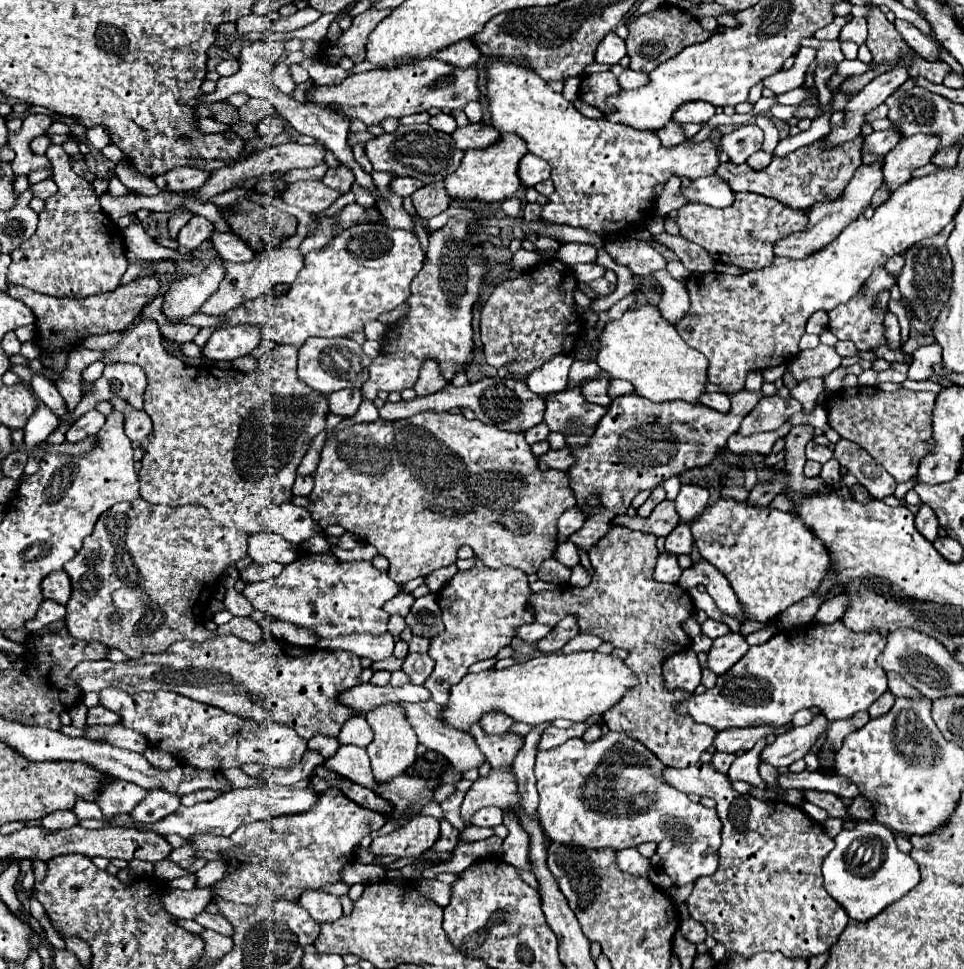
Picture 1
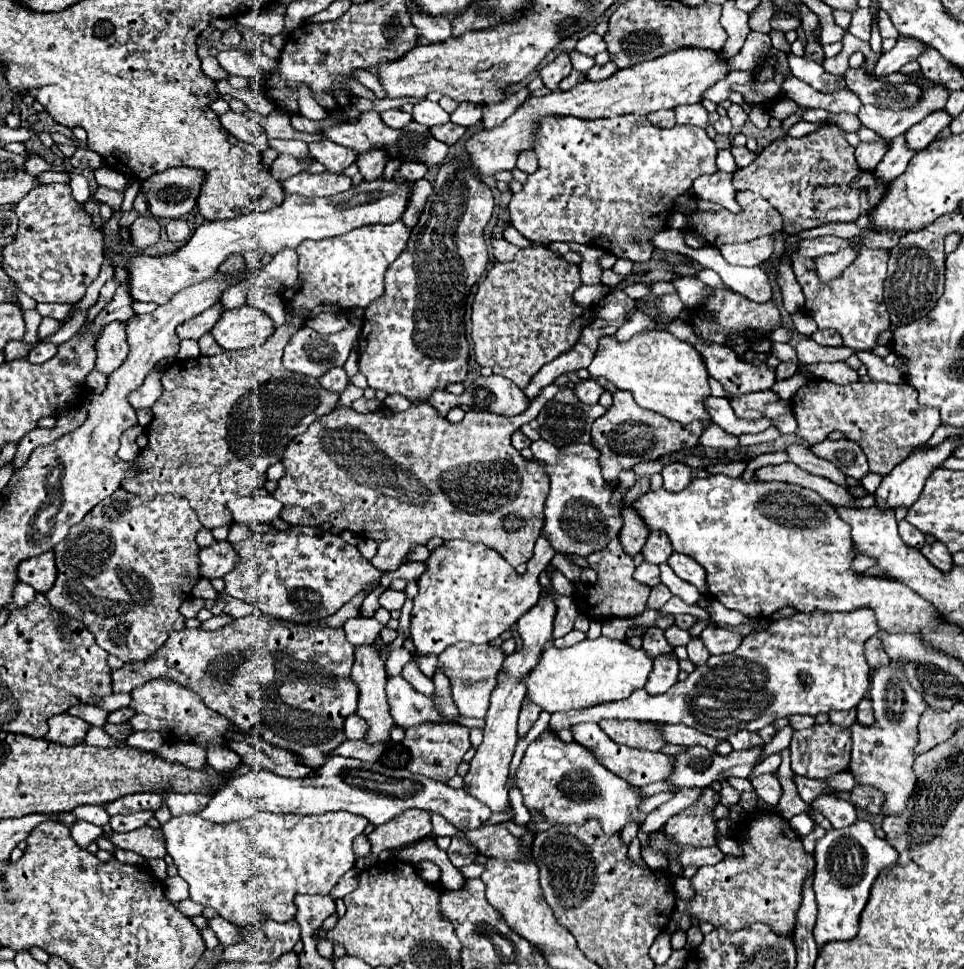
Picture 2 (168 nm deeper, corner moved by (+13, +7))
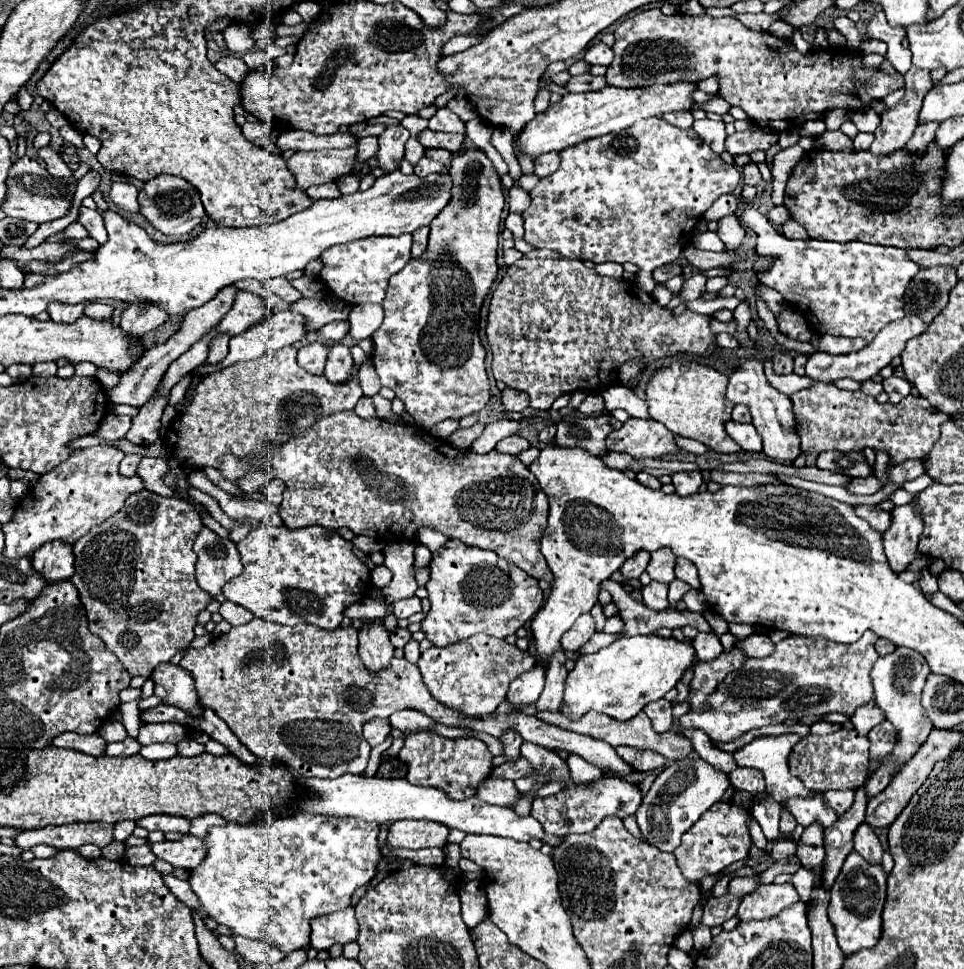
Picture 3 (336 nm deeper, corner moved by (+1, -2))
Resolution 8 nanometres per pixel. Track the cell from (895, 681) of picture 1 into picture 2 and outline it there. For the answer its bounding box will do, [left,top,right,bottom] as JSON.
[865,636,889,670]

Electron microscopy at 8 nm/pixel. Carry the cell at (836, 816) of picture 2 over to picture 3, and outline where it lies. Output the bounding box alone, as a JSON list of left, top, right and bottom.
[855,823,883,865]

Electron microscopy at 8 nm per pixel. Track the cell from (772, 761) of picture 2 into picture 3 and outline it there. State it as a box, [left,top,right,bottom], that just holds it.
[751,795,781,843]

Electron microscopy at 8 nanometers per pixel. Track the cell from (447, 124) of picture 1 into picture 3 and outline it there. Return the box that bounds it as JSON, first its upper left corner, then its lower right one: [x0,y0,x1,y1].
[429,107,465,133]

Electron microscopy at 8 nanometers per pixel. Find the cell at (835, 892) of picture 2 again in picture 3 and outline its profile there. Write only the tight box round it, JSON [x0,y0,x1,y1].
[829,853,887,953]

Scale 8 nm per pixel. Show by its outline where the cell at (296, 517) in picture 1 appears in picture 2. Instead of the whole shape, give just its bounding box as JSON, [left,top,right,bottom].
[227,492,283,524]

